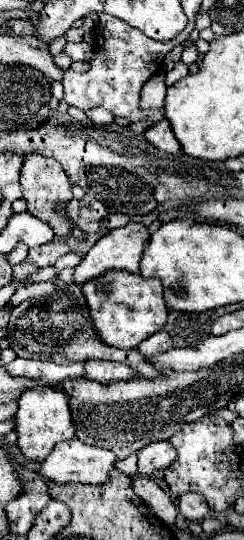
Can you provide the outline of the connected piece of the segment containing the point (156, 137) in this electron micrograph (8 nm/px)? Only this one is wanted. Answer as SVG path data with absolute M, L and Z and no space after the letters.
M166 118L160 120L158 124L154 124L152 128L148 128L148 130L146 130L146 138L148 138L156 148L160 148L162 152L168 152L168 154L178 154L178 152L182 152L180 144L178 144L178 140L176 140L176 136L174 136L174 132L172 132L172 128L170 128L170 122L168 122Z

